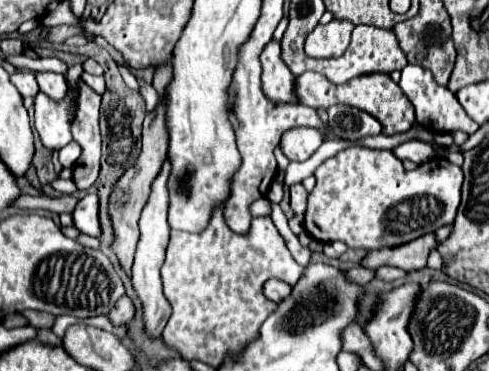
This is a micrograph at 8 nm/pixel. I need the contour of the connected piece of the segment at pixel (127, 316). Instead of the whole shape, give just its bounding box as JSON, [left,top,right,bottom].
[108,296,136,324]

